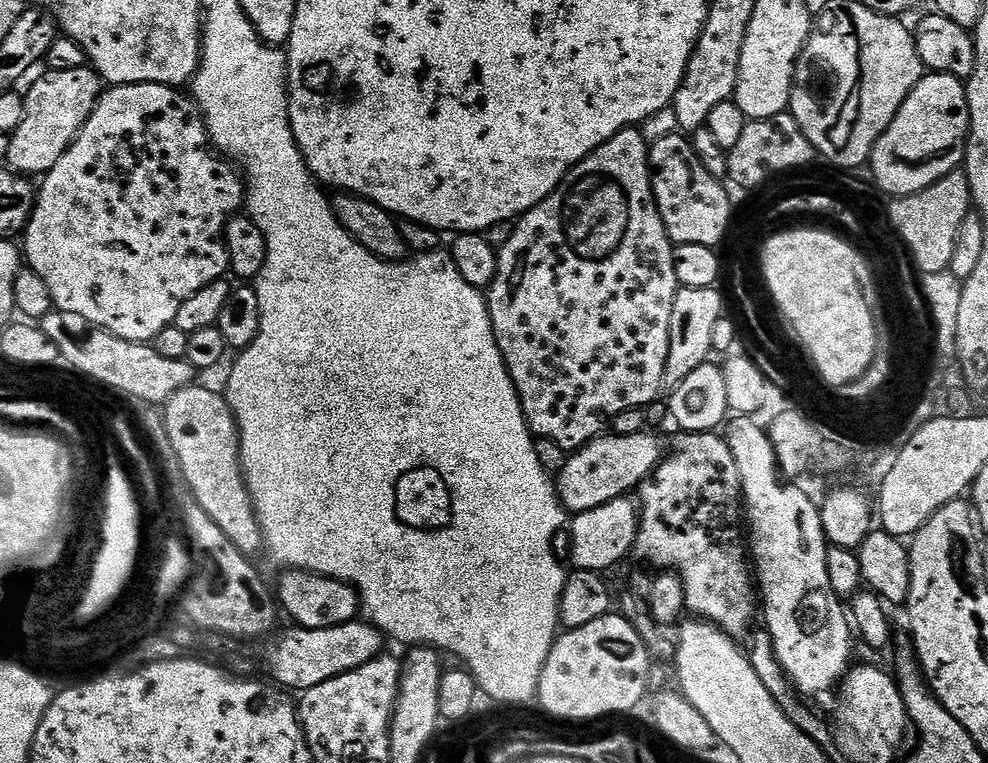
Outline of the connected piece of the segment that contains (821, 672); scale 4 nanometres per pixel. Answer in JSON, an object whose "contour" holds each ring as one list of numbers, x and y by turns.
{"contour":[[733,415,727,421,722,435,730,446,730,454,734,454,734,462,738,462,742,478,742,504,750,529,750,560,754,565,754,580,762,597,762,624,774,642,778,662,782,662,784,673,792,679,792,687,804,698,820,696,835,684,837,687,849,671,848,659,852,656,854,629,845,605,844,608,840,605,843,604,841,597,830,586,830,574,826,570,830,545,824,538,817,501,812,501,802,489,783,484,788,482,782,479,778,471,772,437,765,425,763,428,758,421,751,416]]}

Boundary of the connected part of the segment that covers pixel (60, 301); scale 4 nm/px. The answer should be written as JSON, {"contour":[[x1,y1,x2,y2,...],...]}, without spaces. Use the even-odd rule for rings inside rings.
{"contour":[[118,84,101,91,100,100,94,106,86,126,82,126,66,154,62,154,62,158,58,158,56,165,43,177,44,185,39,185,36,207,32,209,32,217,22,232,23,259,27,267,33,268,38,278,50,286,52,303,59,311,69,318,77,316,85,320,92,324,88,326,93,329,113,332,118,338,133,340,135,344,155,341,162,330,175,325,178,310,182,310,182,302,186,302,190,294,198,294,202,286,210,286,210,282,221,279,229,271,224,231,228,219,237,215,246,204,245,177,223,155,213,151,199,104,191,95,183,96,180,92,183,91,179,87,167,84]]}

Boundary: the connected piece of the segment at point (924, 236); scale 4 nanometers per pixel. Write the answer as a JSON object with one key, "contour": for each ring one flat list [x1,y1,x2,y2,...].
{"contour":[[957,170,934,182,934,187,924,192,924,196,904,197,901,203,894,201,894,210,891,213,896,218,900,232,904,232,906,242,912,244,914,258,919,258,922,267,930,268,933,272,947,272,952,263,960,227,968,217,972,203,968,173]]}

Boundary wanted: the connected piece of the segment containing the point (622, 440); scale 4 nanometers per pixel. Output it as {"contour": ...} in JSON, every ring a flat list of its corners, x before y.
{"contour":[[645,430,638,434,629,436,618,436,615,434,601,434,595,440,589,440,580,448,571,453,572,456,560,468,560,480,555,481,556,491,560,494,565,509,569,513,585,512,594,510,594,506,602,506,619,496,627,496,633,490,639,489,640,485,651,476,653,470,658,467,662,459,660,452,660,440,651,436,651,431]]}

